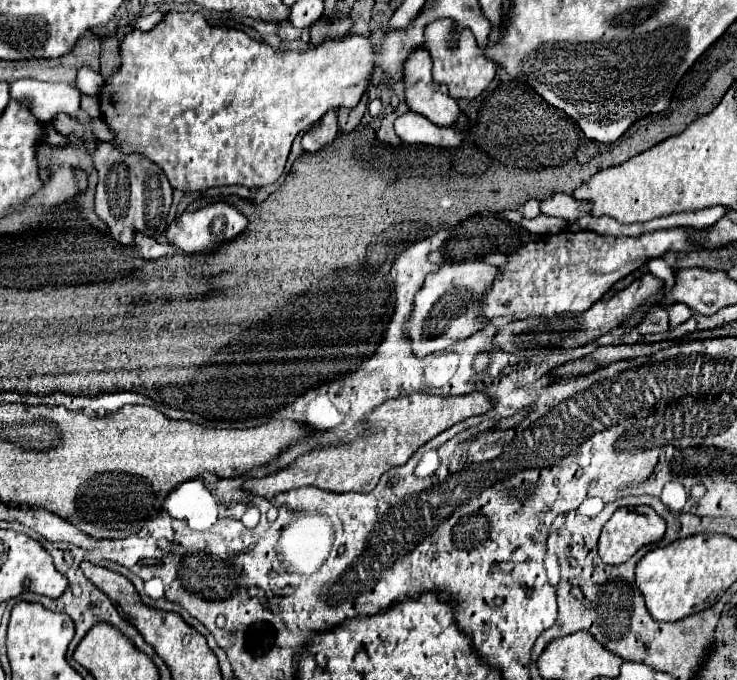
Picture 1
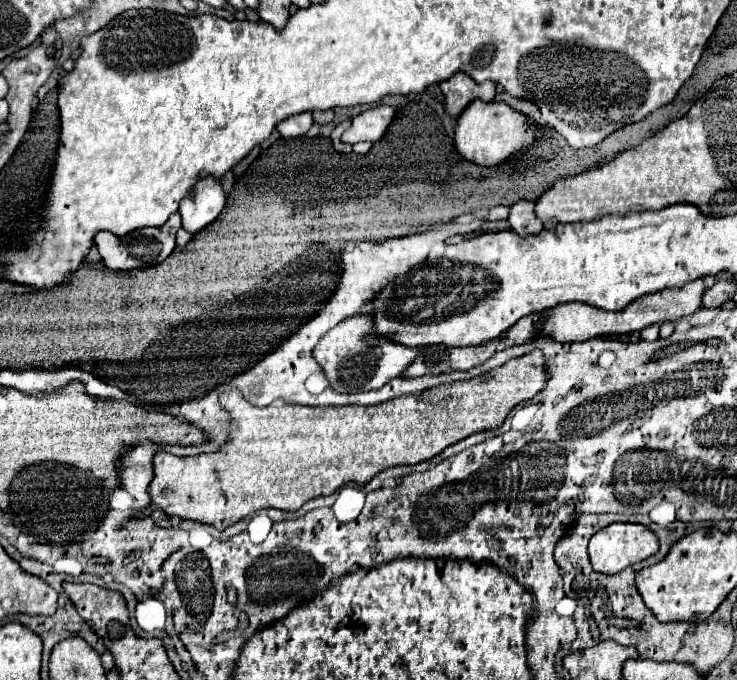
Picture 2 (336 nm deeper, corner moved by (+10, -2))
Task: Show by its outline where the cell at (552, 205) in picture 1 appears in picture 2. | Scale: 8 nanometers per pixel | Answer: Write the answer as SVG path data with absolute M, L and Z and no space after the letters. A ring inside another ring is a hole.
M524 199L510 207L508 223L510 223L510 227L512 227L514 231L518 231L520 235L540 233L540 231L544 229L544 223L536 217L534 203L532 203L532 201L524 201Z

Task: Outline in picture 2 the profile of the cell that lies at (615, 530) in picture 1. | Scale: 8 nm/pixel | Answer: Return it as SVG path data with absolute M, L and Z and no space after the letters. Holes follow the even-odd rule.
M612 523L612 525L600 529L596 535L592 535L590 545L588 545L588 555L590 555L590 563L592 563L594 571L606 573L606 575L620 573L622 569L648 559L656 551L658 551L656 535L652 531L648 531L648 527L638 525L638 523Z

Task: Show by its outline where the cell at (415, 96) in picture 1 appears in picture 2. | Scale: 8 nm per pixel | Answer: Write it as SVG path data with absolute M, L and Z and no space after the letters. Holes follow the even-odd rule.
M474 99L460 117L454 117L454 143L458 151L478 165L496 165L512 155L516 155L520 149L530 145L536 139L536 127L528 117L514 111L506 103L500 101L480 101Z

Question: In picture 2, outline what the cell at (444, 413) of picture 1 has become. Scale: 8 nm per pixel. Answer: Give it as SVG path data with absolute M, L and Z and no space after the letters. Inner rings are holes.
M532 349L522 357L510 359L506 365L492 369L486 375L474 377L470 381L458 381L452 385L438 385L420 395L404 395L390 399L378 405L340 405L340 407L310 407L294 405L276 399L266 407L248 403L238 391L222 393L220 403L232 417L230 441L224 449L216 453L202 453L196 457L176 457L166 451L156 453L154 457L154 481L150 483L152 507L140 517L150 515L152 511L162 511L170 517L194 519L206 525L216 527L218 531L230 527L232 523L242 521L244 517L256 513L258 509L284 509L298 511L306 501L332 495L336 489L348 483L364 485L376 473L396 467L396 465L414 465L426 459L432 459L448 445L476 433L482 429L496 429L504 423L512 407L522 401L532 399L546 381L544 355L540 349Z

